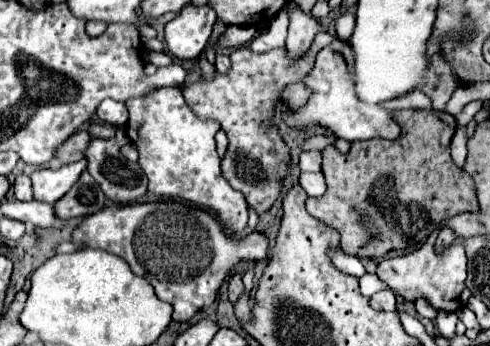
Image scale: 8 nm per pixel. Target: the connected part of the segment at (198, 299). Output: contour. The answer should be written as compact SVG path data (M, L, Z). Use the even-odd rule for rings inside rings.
M176 202L106 206L86 216L74 230L72 240L124 258L136 274L148 278L160 300L174 306L172 318L178 322L190 320L198 310L214 302L220 284L234 272L238 260L262 260L270 250L266 234L256 230L240 242L232 240L208 212Z

